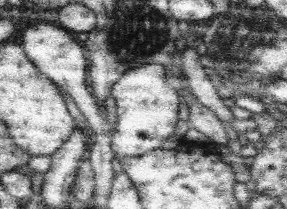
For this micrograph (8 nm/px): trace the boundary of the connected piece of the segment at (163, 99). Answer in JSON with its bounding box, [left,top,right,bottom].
[111,65,181,158]

